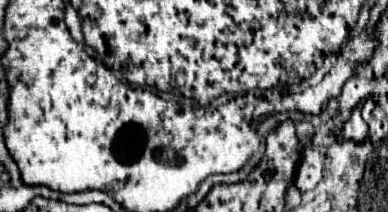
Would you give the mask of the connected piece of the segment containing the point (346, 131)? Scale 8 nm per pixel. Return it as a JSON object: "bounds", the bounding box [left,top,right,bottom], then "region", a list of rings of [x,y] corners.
{"bounds":[339,102,369,142],"region":[[[361,102],[353,108],[349,120],[341,128],[339,140],[353,140],[353,142],[365,142],[369,136],[369,126],[361,118]]]}

